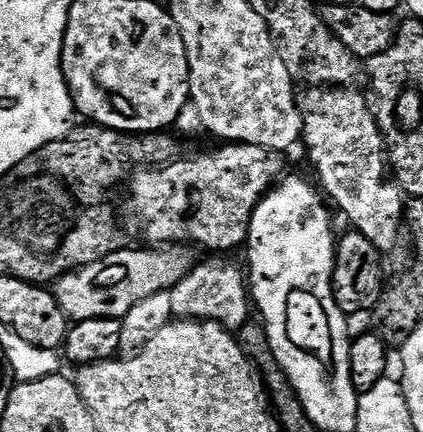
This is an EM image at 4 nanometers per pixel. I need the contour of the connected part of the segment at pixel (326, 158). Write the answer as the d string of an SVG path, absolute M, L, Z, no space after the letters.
M309 88L304 91L306 94L300 95L301 119L305 125L303 147L321 177L319 186L328 201L341 209L352 229L367 236L382 256L389 256L401 246L407 198L387 173L385 137L377 126L370 99L355 91L353 88Z

